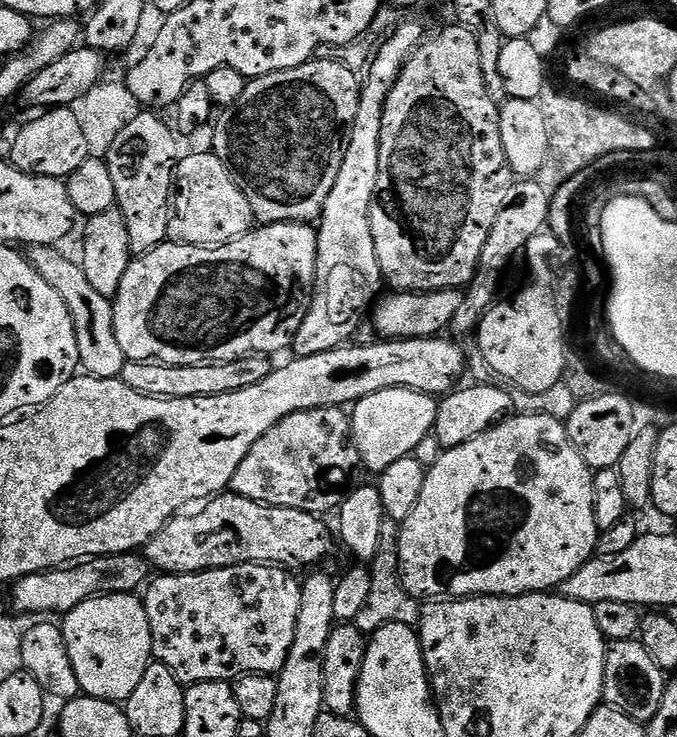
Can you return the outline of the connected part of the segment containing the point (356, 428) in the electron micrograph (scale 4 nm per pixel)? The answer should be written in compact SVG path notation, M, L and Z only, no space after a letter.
M387 388L376 394L368 395L353 405L350 414L352 438L359 452L361 465L368 468L373 474L384 472L385 468L398 458L415 453L422 440L431 435L436 424L439 401L427 392L414 391L412 388Z

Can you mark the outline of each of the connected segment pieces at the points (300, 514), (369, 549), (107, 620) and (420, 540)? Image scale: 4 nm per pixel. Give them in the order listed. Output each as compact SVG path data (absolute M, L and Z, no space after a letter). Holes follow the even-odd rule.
M228 490L223 494L217 494L203 505L201 512L196 512L193 516L184 516L188 514L177 514L164 525L162 530L158 530L158 534L154 534L154 538L149 540L142 549L142 555L149 565L157 573L160 574L179 574L182 572L205 572L211 568L225 568L226 566L234 566L235 564L270 564L273 566L292 566L288 564L301 564L304 570L311 569L313 566L320 566L324 559L328 556L328 551L332 548L332 540L334 542L333 533L328 533L328 528L323 524L321 517L314 512L303 512L302 510L290 510L289 508L275 508L269 504L259 504L250 498L242 498L235 492Z
M372 486L355 487L347 496L341 500L338 506L338 530L337 537L350 550L351 554L358 560L365 562L352 567L343 578L339 577L334 592L334 614L338 622L349 623L355 621L356 616L370 595L372 574L371 569L366 565L374 561L378 555L380 546L380 534L385 525L386 517L382 506L379 487ZM339 513L339 514L338 514Z
M132 594L93 596L71 608L63 617L62 627L81 693L99 700L126 702L153 659L150 622L143 603Z
M512 414L492 425L487 432L467 440L456 448L439 453L436 465L427 469L422 494L410 518L399 525L399 540L396 541L395 556L399 560L400 580L409 595L415 598L467 598L470 596L527 596L530 592L551 593L564 584L574 570L591 560L596 552L596 539L600 527L594 522L594 496L592 494L593 469L582 462L578 450L568 437L567 427L552 417L533 414Z

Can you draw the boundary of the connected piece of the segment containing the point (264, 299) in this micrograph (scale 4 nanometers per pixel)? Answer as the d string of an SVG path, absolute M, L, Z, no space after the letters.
M285 222L282 224L264 224L253 227L252 231L232 240L228 244L201 246L198 244L178 244L165 242L150 250L144 256L137 256L126 270L122 278L122 286L118 286L112 300L114 314L114 334L118 334L118 346L122 346L125 361L142 360L157 364L173 364L174 366L194 366L195 364L224 364L227 360L241 360L253 354L273 354L291 349L297 330L306 318L311 306L312 294L316 290L316 228L308 222Z

